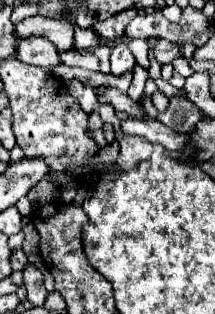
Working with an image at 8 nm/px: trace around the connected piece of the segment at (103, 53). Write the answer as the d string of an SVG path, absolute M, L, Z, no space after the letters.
M101 46L99 48L88 48L88 49L81 49L80 52L89 52L93 53L100 62L100 72L108 74L110 73L110 48L107 46Z

